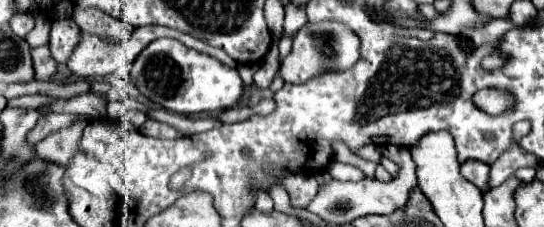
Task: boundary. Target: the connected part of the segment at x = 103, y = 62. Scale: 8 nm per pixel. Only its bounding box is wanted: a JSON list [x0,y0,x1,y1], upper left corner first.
[68,25,236,77]

